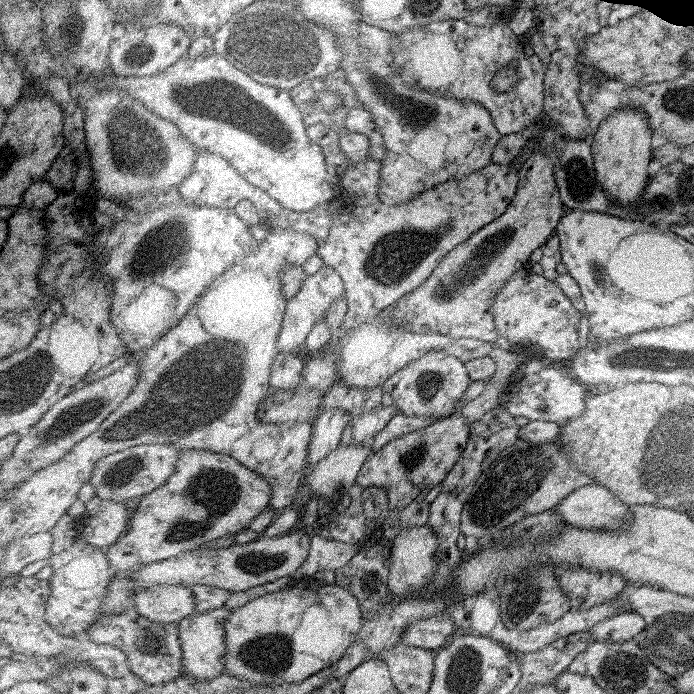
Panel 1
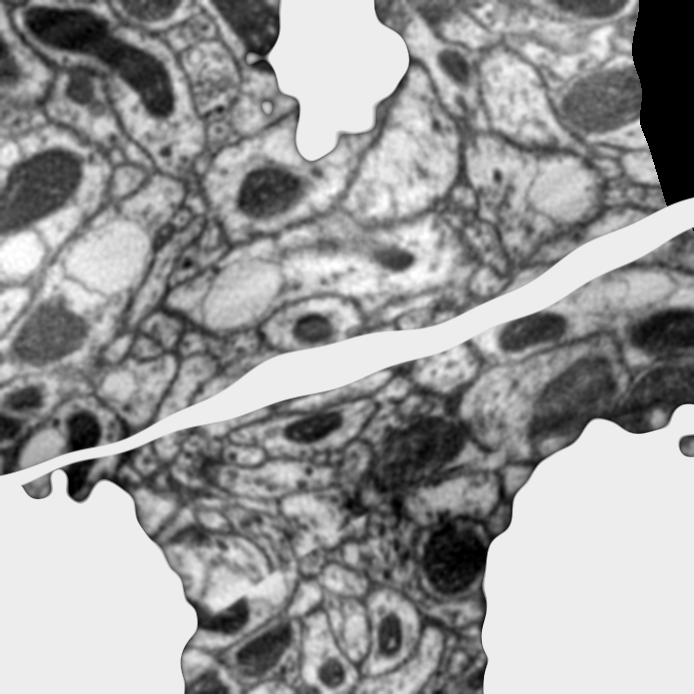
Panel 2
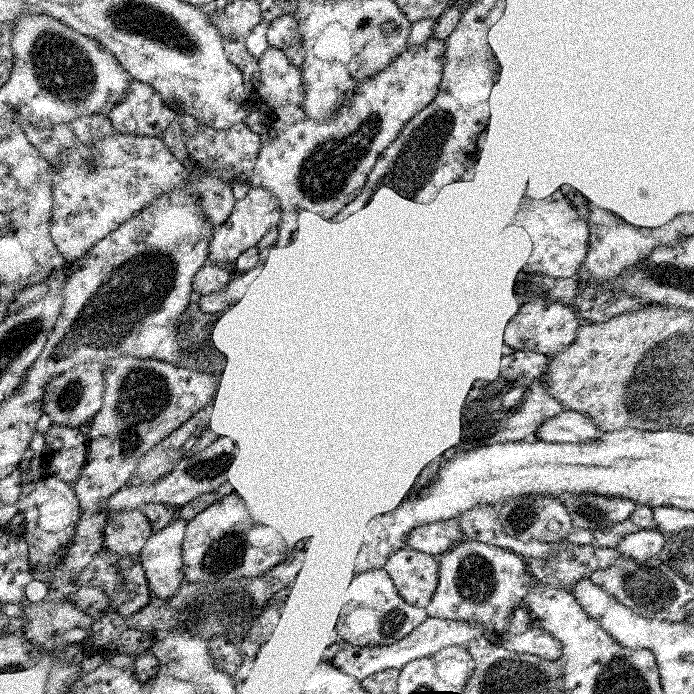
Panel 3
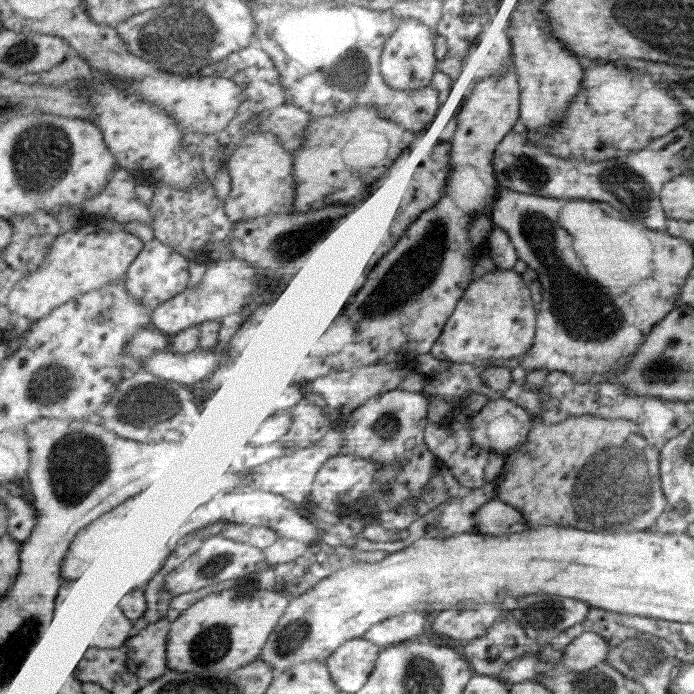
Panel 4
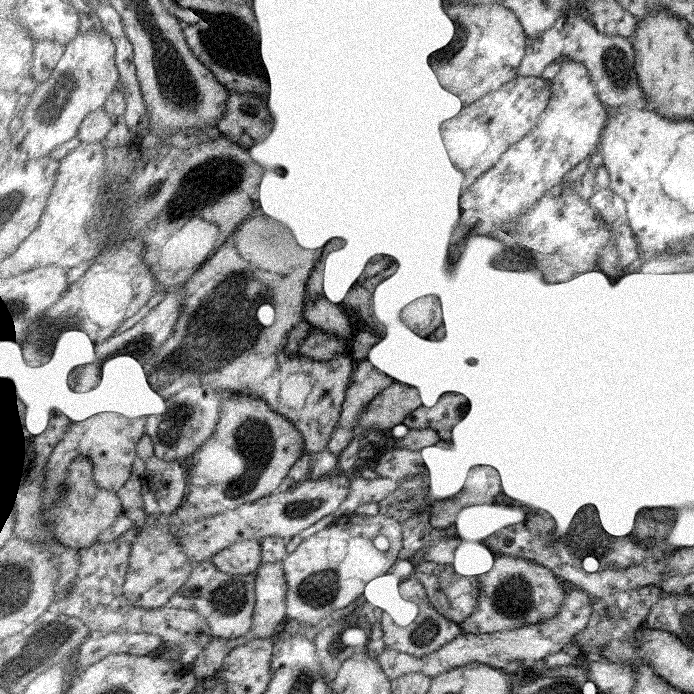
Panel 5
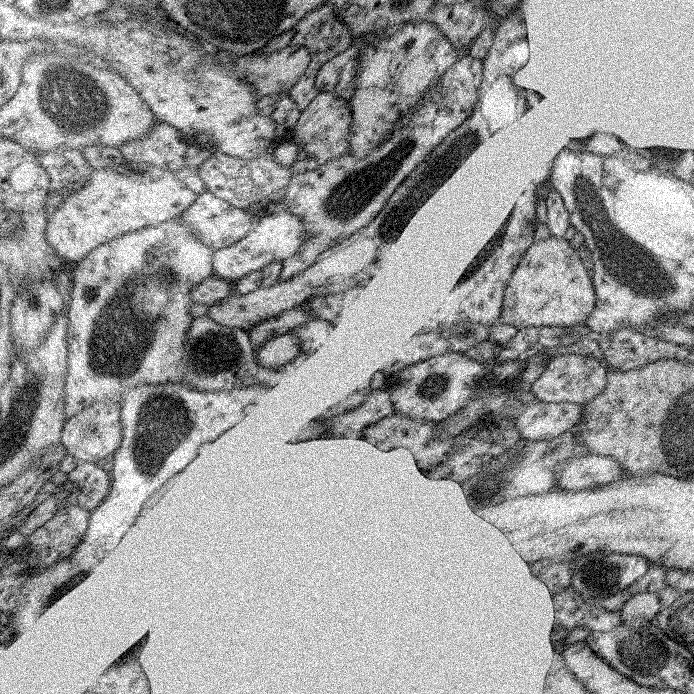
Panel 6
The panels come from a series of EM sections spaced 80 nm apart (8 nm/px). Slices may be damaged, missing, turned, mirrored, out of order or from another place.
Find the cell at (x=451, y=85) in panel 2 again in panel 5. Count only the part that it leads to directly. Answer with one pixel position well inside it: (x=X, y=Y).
(x=612, y=62)

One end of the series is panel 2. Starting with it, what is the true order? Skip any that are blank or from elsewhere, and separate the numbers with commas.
2, 5, 1, 3, 6, 4

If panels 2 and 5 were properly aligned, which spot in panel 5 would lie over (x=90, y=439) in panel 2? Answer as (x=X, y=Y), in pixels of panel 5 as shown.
(x=265, y=454)

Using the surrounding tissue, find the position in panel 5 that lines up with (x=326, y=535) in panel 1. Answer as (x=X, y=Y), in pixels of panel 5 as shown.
(x=368, y=473)

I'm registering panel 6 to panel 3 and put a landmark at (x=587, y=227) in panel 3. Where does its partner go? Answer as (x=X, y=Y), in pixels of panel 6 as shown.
(x=592, y=283)

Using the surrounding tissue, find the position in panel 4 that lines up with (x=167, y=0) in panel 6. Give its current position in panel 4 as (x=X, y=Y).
(x=122, y=36)

